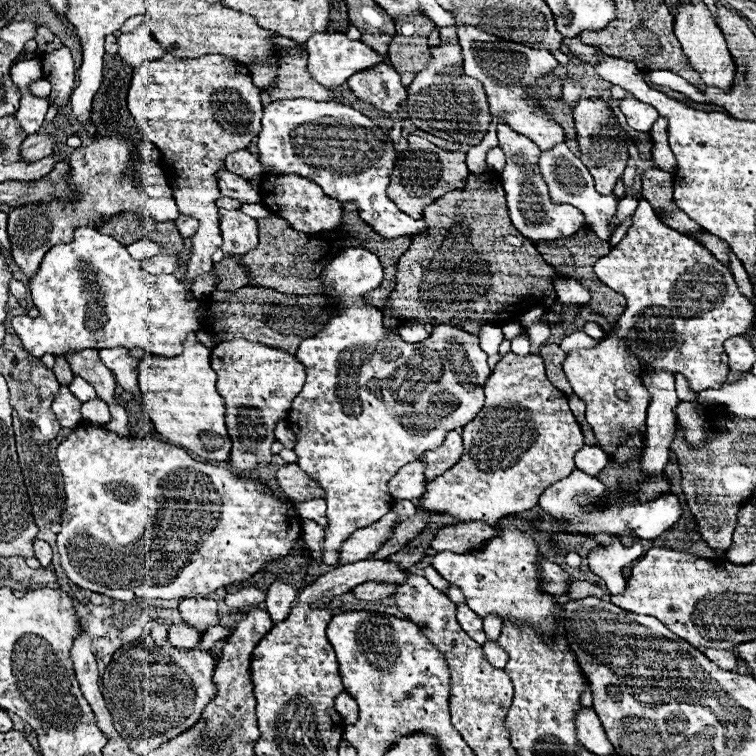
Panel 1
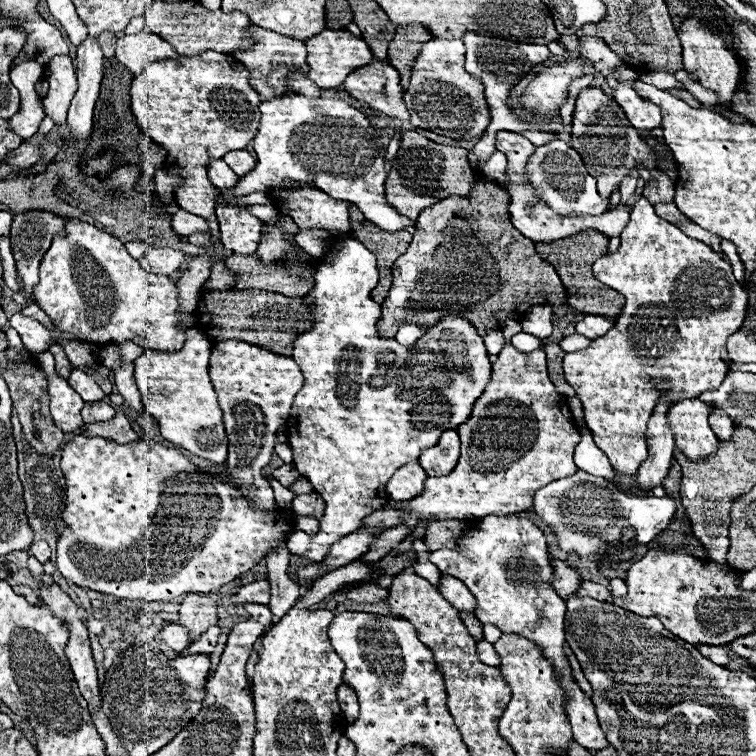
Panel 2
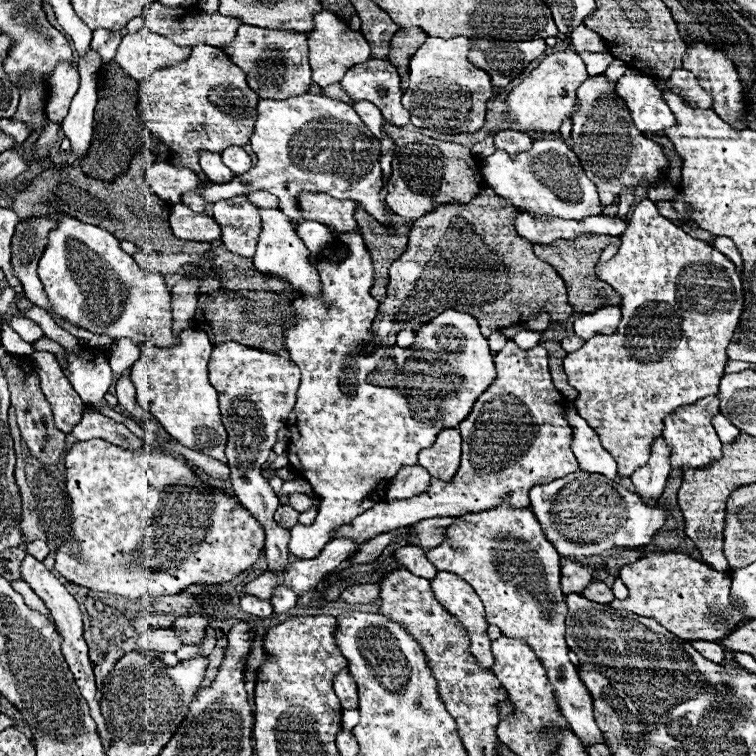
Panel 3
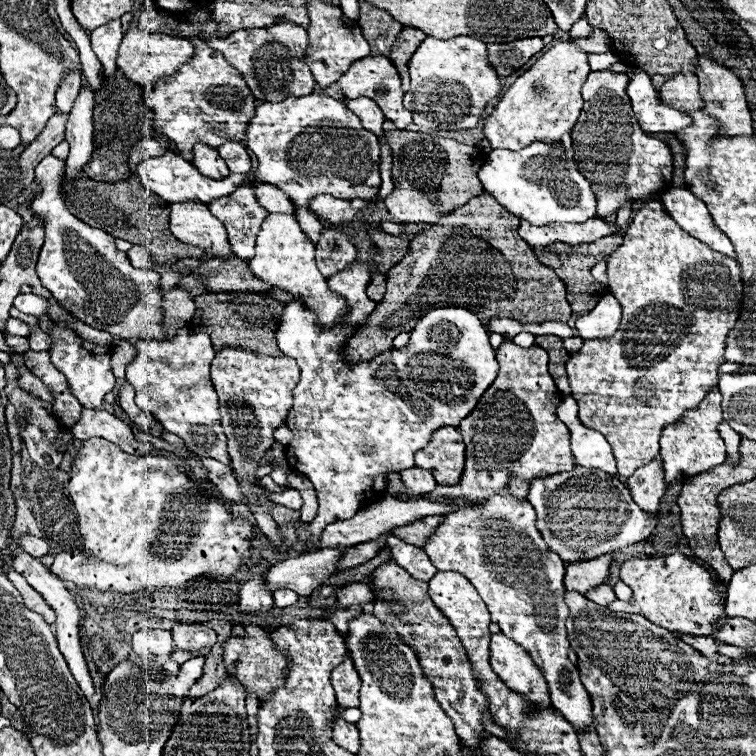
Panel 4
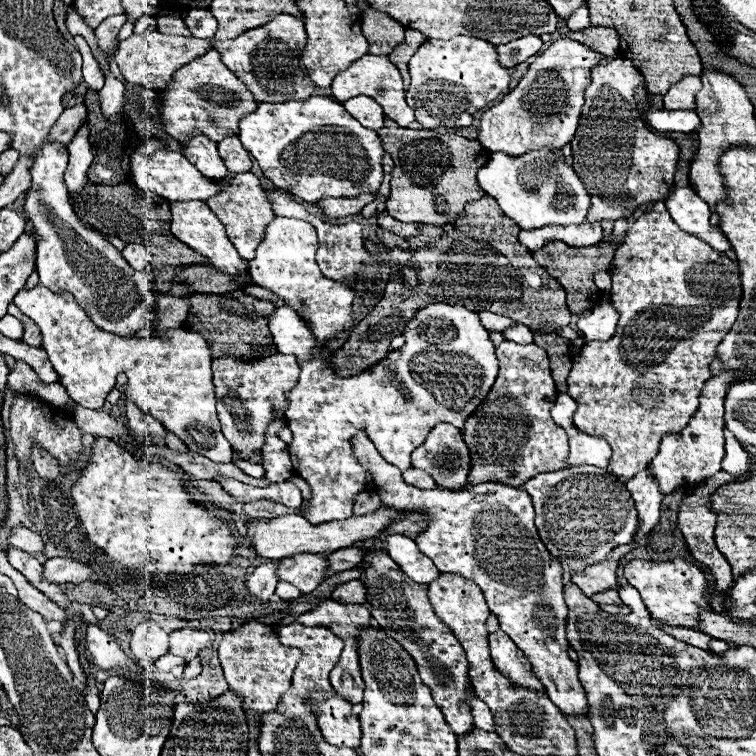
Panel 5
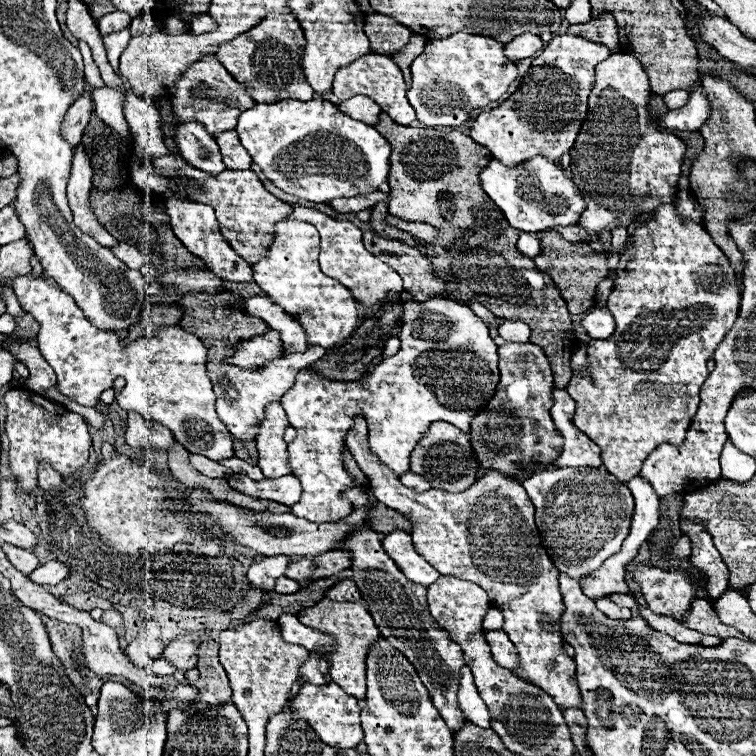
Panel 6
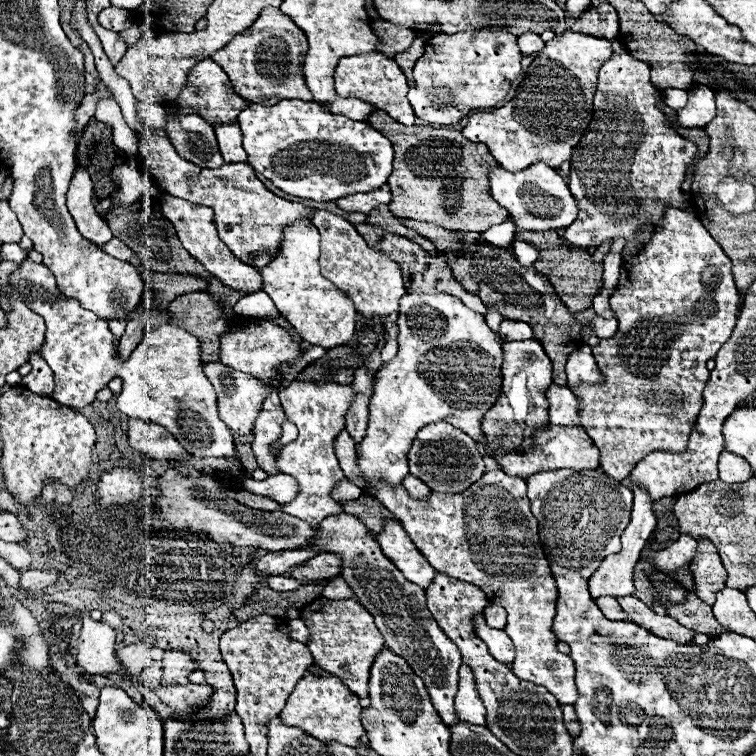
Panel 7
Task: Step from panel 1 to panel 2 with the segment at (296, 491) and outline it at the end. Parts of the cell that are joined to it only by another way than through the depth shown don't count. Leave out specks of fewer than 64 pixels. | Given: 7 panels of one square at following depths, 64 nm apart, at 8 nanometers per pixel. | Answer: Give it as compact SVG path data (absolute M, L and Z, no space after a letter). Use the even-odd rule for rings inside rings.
M284 464L284 466L280 466L280 468L276 468L274 470L274 478L282 484L282 486L290 486L290 484L294 484L296 480L300 480L300 478L304 478L304 476L300 476L300 472L296 472L296 466L294 464Z

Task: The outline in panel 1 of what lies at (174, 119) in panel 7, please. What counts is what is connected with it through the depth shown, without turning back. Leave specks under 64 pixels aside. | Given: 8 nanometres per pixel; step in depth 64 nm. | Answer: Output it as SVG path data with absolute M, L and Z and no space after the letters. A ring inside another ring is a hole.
M222 170L218 174L218 184L220 184L222 194L228 196L228 198L234 198L234 200L238 200L242 204L260 202L260 192L248 180L242 180L240 176L232 176L230 172Z

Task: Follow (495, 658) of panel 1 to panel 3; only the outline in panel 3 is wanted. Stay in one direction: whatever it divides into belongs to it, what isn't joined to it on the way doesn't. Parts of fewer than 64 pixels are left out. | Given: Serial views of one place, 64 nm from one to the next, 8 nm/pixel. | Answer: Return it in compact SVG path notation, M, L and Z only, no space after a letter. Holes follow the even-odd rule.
M438 572L432 580L432 592L438 598L438 602L446 610L450 610L466 628L470 636L470 650L476 656L476 660L484 668L490 668L494 664L494 656L490 650L490 640L486 636L488 622L484 620L482 600L476 596L472 586L452 572Z

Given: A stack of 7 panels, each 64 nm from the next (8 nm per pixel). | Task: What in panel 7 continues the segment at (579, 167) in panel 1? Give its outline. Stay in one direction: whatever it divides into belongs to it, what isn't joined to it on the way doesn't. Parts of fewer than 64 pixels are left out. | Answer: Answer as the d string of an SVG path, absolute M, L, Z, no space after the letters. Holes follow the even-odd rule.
M544 162L530 164L522 172L508 172L500 164L494 164L488 172L488 182L494 200L510 212L518 230L562 230L568 228L578 216L578 204L568 188L568 182L558 174L558 170Z

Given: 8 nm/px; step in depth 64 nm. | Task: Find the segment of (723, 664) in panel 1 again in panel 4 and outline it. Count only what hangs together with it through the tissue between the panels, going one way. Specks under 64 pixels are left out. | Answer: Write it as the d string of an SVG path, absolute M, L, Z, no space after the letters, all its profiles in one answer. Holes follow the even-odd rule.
M680 636L686 644L694 646L700 654L704 654L710 660L718 658L718 644L714 638L702 638L702 636Z

